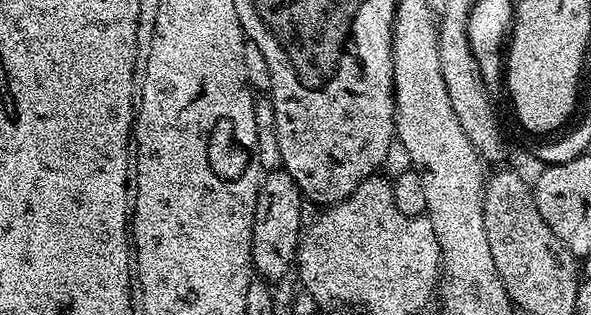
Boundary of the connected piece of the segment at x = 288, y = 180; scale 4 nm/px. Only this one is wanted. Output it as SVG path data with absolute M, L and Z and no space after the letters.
M283 169L269 171L260 180L258 197L254 205L254 225L252 226L252 265L259 278L274 284L294 266L296 246L300 243L302 222L300 223L300 203L302 196L294 177Z

